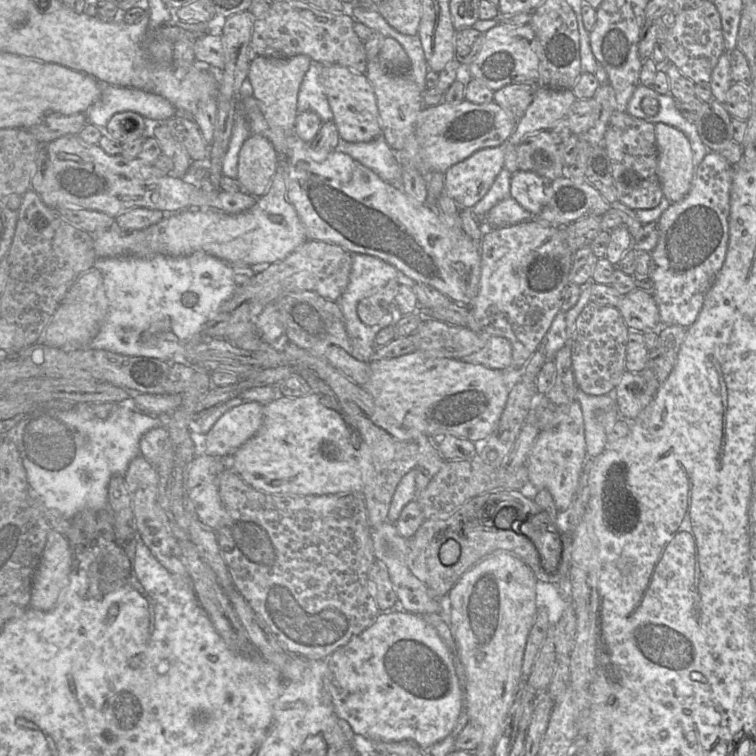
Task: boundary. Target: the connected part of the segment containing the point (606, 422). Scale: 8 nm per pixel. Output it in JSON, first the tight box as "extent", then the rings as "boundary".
{"extent":[575,388,620,458],"boundary":[[[579,388],[576,391],[575,399],[579,402],[583,413],[587,458],[596,458],[606,448],[605,433],[620,418],[616,400],[613,394],[589,395]]]}

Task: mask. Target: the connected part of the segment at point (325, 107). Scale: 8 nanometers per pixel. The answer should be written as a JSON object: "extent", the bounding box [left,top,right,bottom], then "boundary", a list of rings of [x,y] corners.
{"extent":[297,62,333,122],"boundary":[[[311,62],[298,93],[297,112],[315,112],[322,122],[333,121],[333,113],[321,83],[321,64]]]}

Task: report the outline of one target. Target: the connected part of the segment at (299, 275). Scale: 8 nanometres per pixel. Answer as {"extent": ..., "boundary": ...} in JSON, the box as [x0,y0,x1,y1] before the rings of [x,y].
{"extent":[217,240,352,323],"boundary":[[[308,240],[284,260],[264,266],[248,283],[238,286],[219,308],[217,321],[255,323],[267,304],[289,292],[312,291],[325,299],[337,301],[348,285],[351,268],[352,253],[338,245]]]}

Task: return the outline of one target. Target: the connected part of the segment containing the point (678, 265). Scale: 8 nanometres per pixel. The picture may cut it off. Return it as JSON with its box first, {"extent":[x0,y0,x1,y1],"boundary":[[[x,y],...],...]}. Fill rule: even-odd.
{"extent":[651,151,735,326],"boundary":[[[708,151],[695,168],[687,195],[670,206],[657,221],[659,238],[651,251],[652,296],[662,325],[692,326],[727,257],[730,190],[735,166],[720,153]]]}

